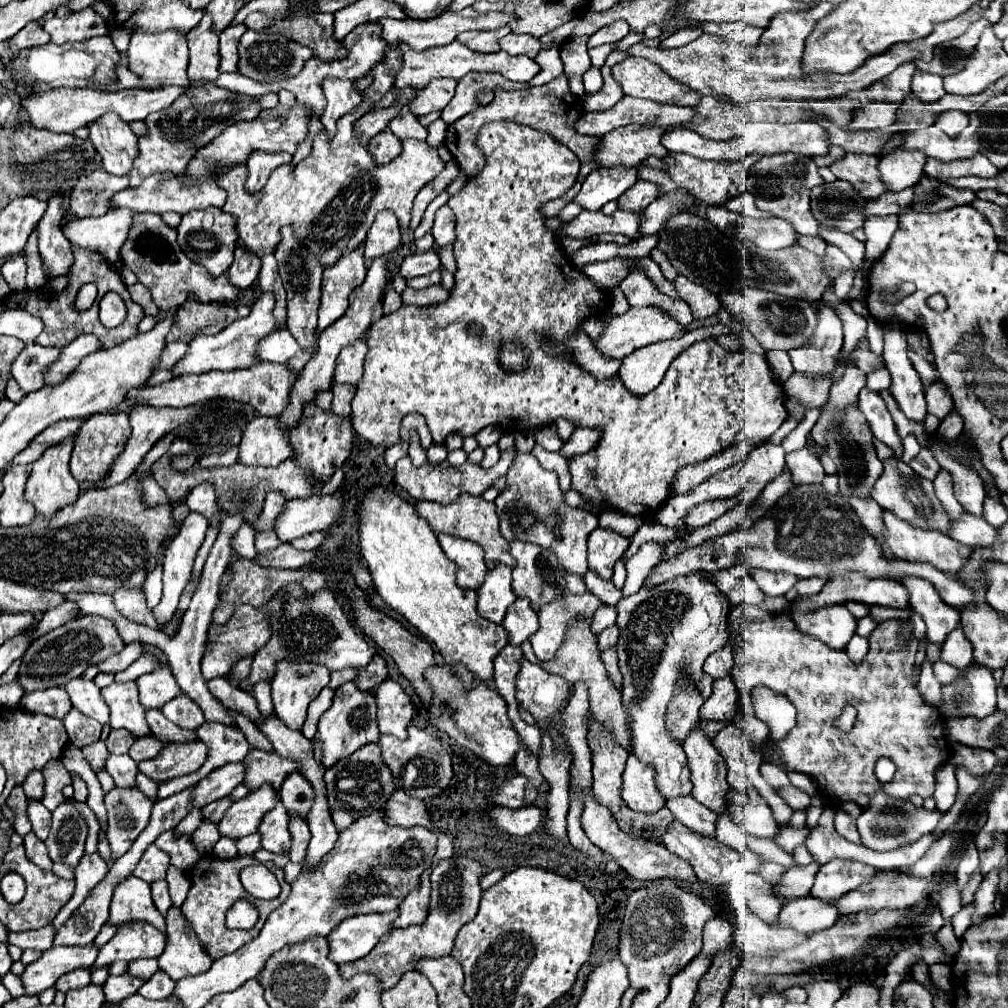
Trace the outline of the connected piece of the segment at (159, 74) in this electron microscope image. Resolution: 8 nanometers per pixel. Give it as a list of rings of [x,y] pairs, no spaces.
[[[135,30],[127,50],[129,70],[145,80],[145,88],[159,88],[165,84],[189,86],[187,80],[187,36],[179,30],[165,30],[159,34],[147,34]]]

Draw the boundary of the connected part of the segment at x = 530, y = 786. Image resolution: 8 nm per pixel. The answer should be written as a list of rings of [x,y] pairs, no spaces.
[[[524,748],[517,752],[515,757],[517,772],[524,774],[527,779],[527,786],[525,789],[525,804],[532,804],[539,795],[539,787],[546,783],[546,779],[540,774],[538,770],[538,755],[529,754]]]

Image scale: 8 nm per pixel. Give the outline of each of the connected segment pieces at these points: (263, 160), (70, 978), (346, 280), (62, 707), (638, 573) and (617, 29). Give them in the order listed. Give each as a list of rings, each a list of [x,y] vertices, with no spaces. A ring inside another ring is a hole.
[[[255,150],[249,154],[247,158],[247,168],[249,168],[249,178],[245,182],[245,188],[249,192],[261,190],[269,178],[269,174],[273,172],[273,168],[291,162],[291,154],[267,154],[261,150]]]
[[[81,968],[77,972],[69,972],[69,974],[61,976],[61,980],[57,980],[55,990],[59,990],[59,992],[65,994],[65,992],[69,992],[73,988],[85,988],[91,982],[89,974],[91,974],[91,970],[87,970],[87,968]]]
[[[363,244],[355,250],[343,252],[343,256],[331,266],[323,270],[321,282],[321,306],[319,306],[319,330],[333,324],[347,310],[347,298],[353,288],[363,284],[367,274],[367,266],[363,260]]]
[[[49,688],[43,692],[25,694],[21,698],[21,708],[29,712],[43,712],[53,718],[63,720],[63,716],[73,708],[65,688]]]
[[[647,542],[639,548],[639,552],[627,560],[627,582],[623,586],[623,596],[631,596],[635,594],[645,578],[649,576],[649,572],[659,564],[657,556],[661,556],[661,546],[657,542]]]
[[[617,20],[617,22],[613,22],[613,24],[609,24],[609,26],[605,26],[605,28],[597,30],[597,32],[589,38],[587,46],[589,46],[589,48],[593,48],[593,46],[607,44],[607,42],[617,42],[617,40],[625,38],[629,32],[631,32],[629,24],[627,24],[625,20]]]

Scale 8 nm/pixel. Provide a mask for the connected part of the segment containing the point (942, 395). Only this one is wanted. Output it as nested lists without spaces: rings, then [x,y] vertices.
[[[935,382],[929,388],[925,388],[925,396],[927,396],[927,412],[929,414],[943,420],[951,412],[949,392],[945,392],[945,386],[941,382]]]

